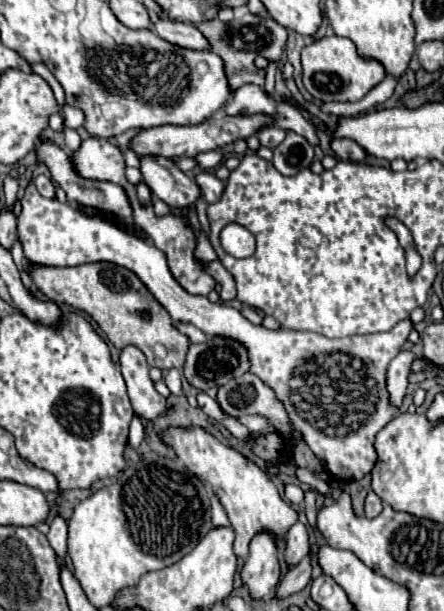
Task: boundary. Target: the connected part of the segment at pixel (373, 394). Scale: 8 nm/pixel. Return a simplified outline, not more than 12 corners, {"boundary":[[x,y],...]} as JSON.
{"boundary":[[31,184],[27,264],[111,262],[175,322],[239,340],[337,482],[399,412],[387,366],[413,324],[331,340],[189,294],[159,248]]}

